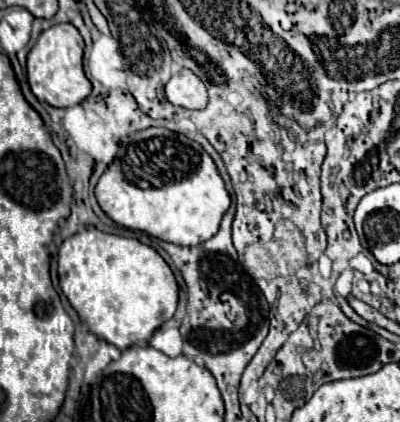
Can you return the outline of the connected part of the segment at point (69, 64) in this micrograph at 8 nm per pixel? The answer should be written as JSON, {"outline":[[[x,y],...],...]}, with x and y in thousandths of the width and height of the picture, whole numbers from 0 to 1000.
{"outline":[[[140,57],[110,71],[90,95],[90,104],[80,109],[65,156],[70,199],[85,227],[100,242],[115,242],[140,256],[175,256],[200,246],[230,213],[220,185],[210,180],[205,133],[210,133],[210,95],[180,57]]]}

